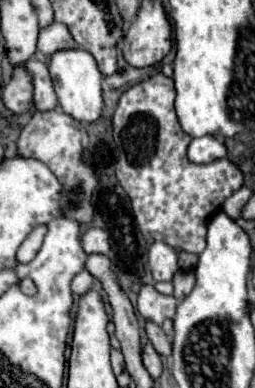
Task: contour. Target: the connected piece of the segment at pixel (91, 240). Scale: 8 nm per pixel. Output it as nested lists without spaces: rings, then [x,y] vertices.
[[[89,227],[83,237],[83,249],[85,253],[107,253],[109,251],[109,233],[99,227]]]

